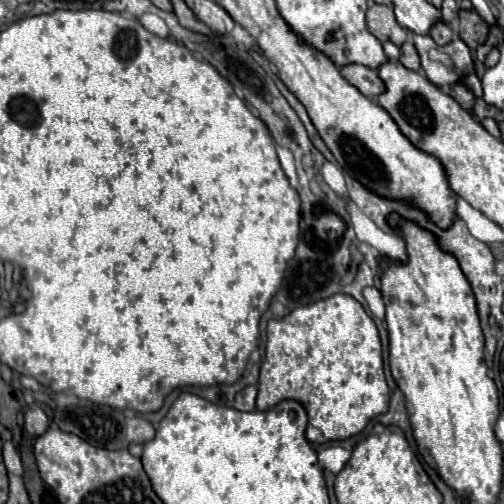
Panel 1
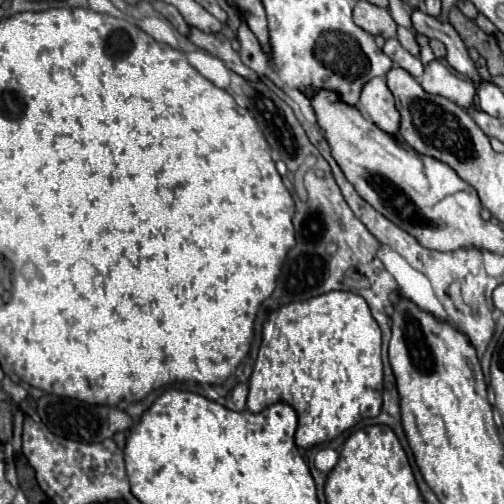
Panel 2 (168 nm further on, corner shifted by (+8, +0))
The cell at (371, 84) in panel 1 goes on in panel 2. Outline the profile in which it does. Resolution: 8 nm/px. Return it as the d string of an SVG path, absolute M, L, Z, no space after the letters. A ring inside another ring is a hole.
M374 77L372 81L368 81L368 85L364 85L358 105L380 129L396 135L400 115L394 107L394 97L384 77Z

